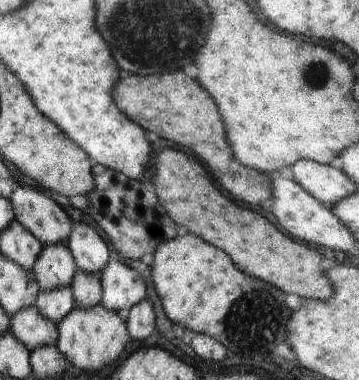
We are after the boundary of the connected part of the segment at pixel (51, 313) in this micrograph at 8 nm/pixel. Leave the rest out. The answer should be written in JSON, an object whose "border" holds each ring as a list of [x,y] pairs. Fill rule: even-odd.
{"border":[[[61,286],[55,290],[40,290],[35,306],[43,316],[58,324],[73,308],[76,308],[73,290],[71,286]]]}

